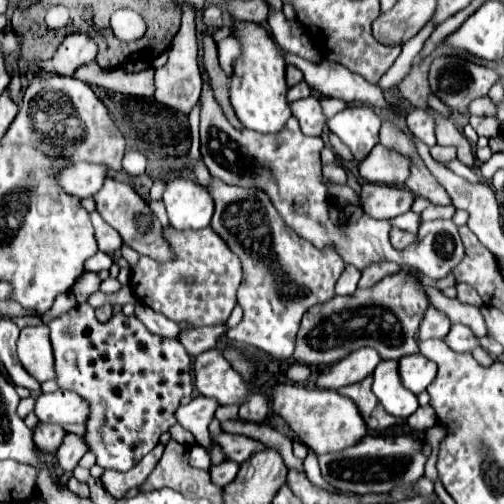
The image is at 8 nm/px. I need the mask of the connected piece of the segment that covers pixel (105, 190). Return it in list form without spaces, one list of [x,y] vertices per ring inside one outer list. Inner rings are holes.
[[[107,178],[103,182],[103,186],[101,186],[101,190],[93,194],[93,200],[95,200],[97,212],[103,216],[103,220],[109,226],[113,226],[121,234],[121,238],[123,238],[125,244],[129,244],[139,254],[147,254],[147,256],[155,258],[157,262],[169,260],[171,252],[169,252],[169,246],[165,244],[165,240],[161,236],[161,224],[159,224],[159,220],[151,214],[149,206],[137,196],[137,192],[129,184],[113,180],[113,178]]]

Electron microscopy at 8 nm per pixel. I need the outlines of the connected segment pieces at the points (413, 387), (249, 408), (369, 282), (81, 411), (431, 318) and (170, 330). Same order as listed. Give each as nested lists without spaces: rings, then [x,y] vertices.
[[[421,354],[403,356],[399,360],[401,382],[413,394],[423,392],[433,382],[435,374],[437,374],[437,366],[431,360],[427,360],[425,356],[421,356]]]
[[[253,394],[249,398],[249,402],[239,406],[239,418],[247,420],[247,422],[263,422],[267,416],[267,400],[259,394]]]
[[[381,262],[381,264],[373,264],[369,268],[363,270],[361,280],[359,280],[359,288],[371,288],[375,286],[379,280],[383,280],[385,276],[389,276],[391,272],[397,272],[399,266],[393,262]]]
[[[57,390],[53,394],[39,394],[35,402],[35,416],[41,422],[51,424],[83,424],[87,420],[89,406],[87,402],[71,392],[71,390]]]
[[[429,306],[427,312],[425,312],[425,318],[421,322],[417,338],[419,340],[429,340],[429,338],[443,340],[447,336],[447,332],[449,332],[449,326],[451,326],[449,318],[443,312],[439,312],[439,310],[435,310],[435,308]]]
[[[135,304],[135,316],[149,328],[149,332],[159,334],[159,336],[165,336],[165,338],[179,340],[181,328],[173,320],[169,320],[169,318],[157,314],[157,312],[153,312],[151,308],[147,308],[143,304]]]

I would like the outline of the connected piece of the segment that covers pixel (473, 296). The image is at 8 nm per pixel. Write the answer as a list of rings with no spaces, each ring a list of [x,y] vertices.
[[[457,284],[457,300],[473,306],[483,306],[481,296],[477,296],[477,290],[469,284]]]

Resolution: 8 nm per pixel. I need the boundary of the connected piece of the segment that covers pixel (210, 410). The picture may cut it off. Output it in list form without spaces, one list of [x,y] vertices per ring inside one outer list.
[[[197,396],[189,404],[179,406],[175,412],[177,422],[195,436],[197,444],[201,444],[207,450],[211,450],[213,446],[207,426],[213,420],[215,408],[217,408],[217,400],[211,400],[207,396]]]

